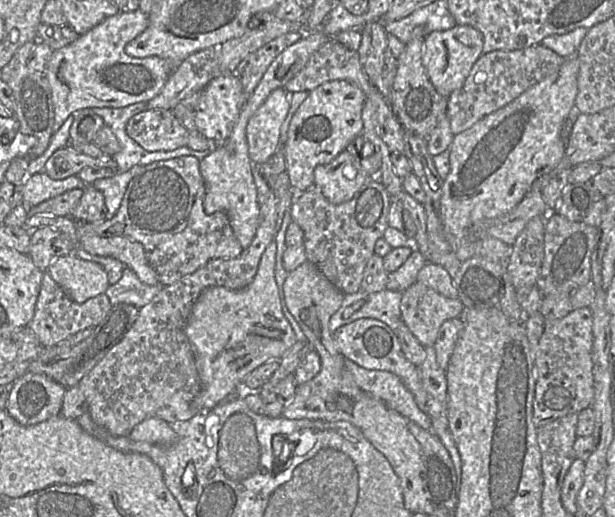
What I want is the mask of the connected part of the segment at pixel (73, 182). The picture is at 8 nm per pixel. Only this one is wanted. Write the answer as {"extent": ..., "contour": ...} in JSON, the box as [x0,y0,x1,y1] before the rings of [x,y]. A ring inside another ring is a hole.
{"extent":[23,171,86,207],"contour":[[[44,171],[29,176],[25,180],[23,201],[30,207],[63,194],[66,191],[85,188],[86,184],[77,175],[63,180],[54,180]]]}

